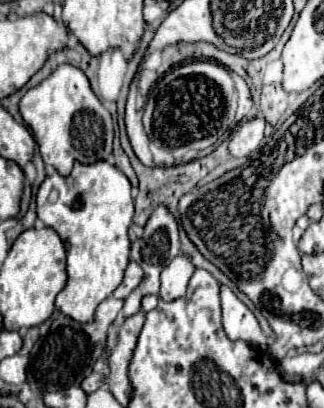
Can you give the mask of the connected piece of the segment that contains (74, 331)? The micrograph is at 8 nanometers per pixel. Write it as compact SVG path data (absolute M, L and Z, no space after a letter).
M114 297L104 299L96 309L94 321L90 323L78 323L66 315L56 317L50 325L48 335L40 337L30 351L30 365L28 365L30 381L34 381L42 391L58 391L58 389L78 385L86 375L92 373L92 365L102 355L106 347L108 327L116 319L122 305L124 301L120 299L114 299Z

